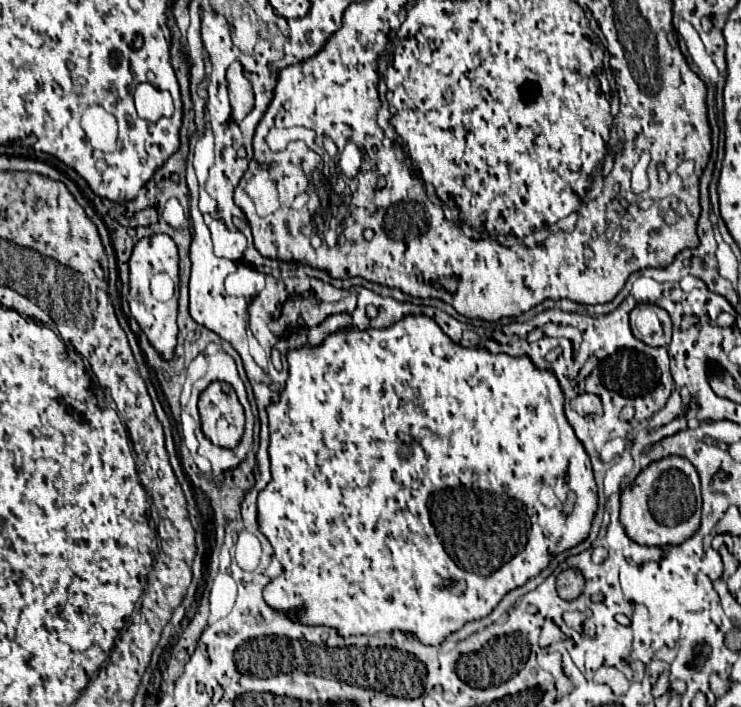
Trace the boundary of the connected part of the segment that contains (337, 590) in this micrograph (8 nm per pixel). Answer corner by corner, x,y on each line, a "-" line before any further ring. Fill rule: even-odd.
406,315
402,317
400,321
392,323
390,327
386,329
356,329
356,327
346,327
346,329
340,329
336,333
330,333
320,345
316,347
310,347
310,345
304,345
304,347
298,347
298,349
292,349
286,353
286,359
288,359
288,381
286,381
286,387
282,389
280,393
280,401
278,403
270,403
268,405
268,421
270,421
270,447
268,447
268,455
270,455
270,471
272,471
272,481
258,493
258,529
266,535
266,539
270,541
270,545
274,547
274,557
282,563
282,569
284,573
276,579
272,579
272,583
268,583
262,591
264,595
264,601
274,609
274,611
280,611
280,613
288,613
288,611
294,611
294,619
300,621
302,625
324,625
324,627
332,627
336,629
336,633
340,637
350,637
350,635
376,635
376,633
390,633
390,631
404,631
404,633
410,633
414,635
420,643
424,645
440,645
450,633
458,631
460,627
464,627
466,623
470,621
476,621
476,619
482,619
486,615
492,613
492,609
502,601
502,597
506,593
510,593
512,589
516,587
522,587
530,577
538,575
542,569
548,567
548,563
552,561
554,555
566,551
566,549
572,549
576,547
578,543
582,543
588,533
590,533
590,525
592,525
592,519
596,513
596,482
594,475
592,475
592,465
590,465
590,457
582,445
582,441
578,441
576,433
572,431
566,415
564,415
564,393
560,389
560,383
556,379
556,375
548,369
538,369
532,359
528,355
520,355
520,357
510,357
506,353
490,353
488,349
484,347
462,347
454,341
450,341
450,337
436,325
434,319
426,317
426,315
-
400,445
410,445
412,447
412,455
408,459
402,459
400,457
-
544,485
550,485
558,497
558,503
554,507
546,507
540,503
538,495
540,495
540,489

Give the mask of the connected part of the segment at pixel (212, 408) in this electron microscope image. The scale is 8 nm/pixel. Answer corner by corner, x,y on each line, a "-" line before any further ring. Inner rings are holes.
218,381
210,385
200,395
198,409
204,435
214,441
214,445
234,449
244,433
244,413
230,385

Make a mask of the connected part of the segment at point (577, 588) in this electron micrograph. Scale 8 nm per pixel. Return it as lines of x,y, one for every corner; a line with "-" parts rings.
566,569
566,571
562,571
558,575
556,587
558,587
558,595
564,601
572,601
572,599
576,599
582,593
582,589
584,589
584,577
576,569

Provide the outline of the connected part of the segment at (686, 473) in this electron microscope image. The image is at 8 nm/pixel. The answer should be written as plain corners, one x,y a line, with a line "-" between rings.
666,457
648,465
636,481
622,491
620,501
620,523
626,535
638,545
680,545
700,527
700,479
694,465
682,457

